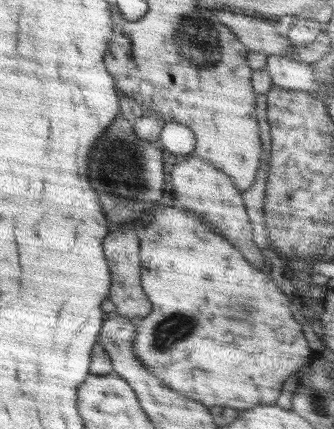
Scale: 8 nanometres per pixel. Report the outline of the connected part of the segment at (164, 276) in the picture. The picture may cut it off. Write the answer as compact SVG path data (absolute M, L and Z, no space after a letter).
M174 207L168 209L160 209L156 211L156 215L152 217L152 221L146 225L144 229L144 239L139 241L139 260L141 267L141 284L146 292L148 299L152 304L152 312L142 319L136 321L135 340L133 341L133 350L136 357L147 367L147 370L160 377L166 385L170 385L174 391L184 393L186 397L192 397L204 405L226 405L226 407L234 407L234 409L250 409L254 405L260 403L276 403L276 399L280 397L280 387L284 385L284 381L292 375L292 371L298 371L312 355L312 349L308 347L306 337L302 335L302 325L298 325L292 319L290 313L291 300L287 298L279 288L279 284L272 280L272 277L266 274L266 271L255 268L246 258L236 249L216 233L212 226L204 220L194 217L192 213L184 213L178 211Z

